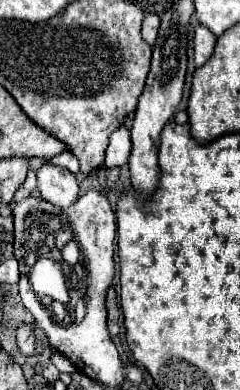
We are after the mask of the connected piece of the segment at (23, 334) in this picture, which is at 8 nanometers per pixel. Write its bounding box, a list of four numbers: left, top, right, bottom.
[16,323,34,355]

